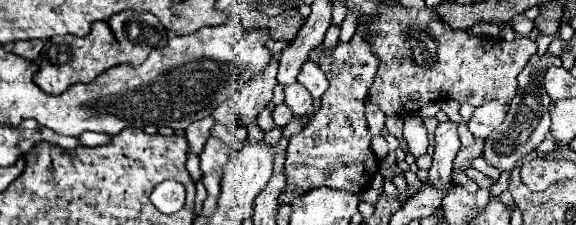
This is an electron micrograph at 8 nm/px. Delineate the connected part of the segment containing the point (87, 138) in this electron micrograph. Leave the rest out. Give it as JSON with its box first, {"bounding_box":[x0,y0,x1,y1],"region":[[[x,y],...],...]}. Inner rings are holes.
{"bounding_box":[80,131,112,145],"region":[[[86,131],[80,135],[80,141],[84,145],[104,145],[108,143],[108,139],[112,139],[112,135],[108,133],[94,133],[94,131]]]}

